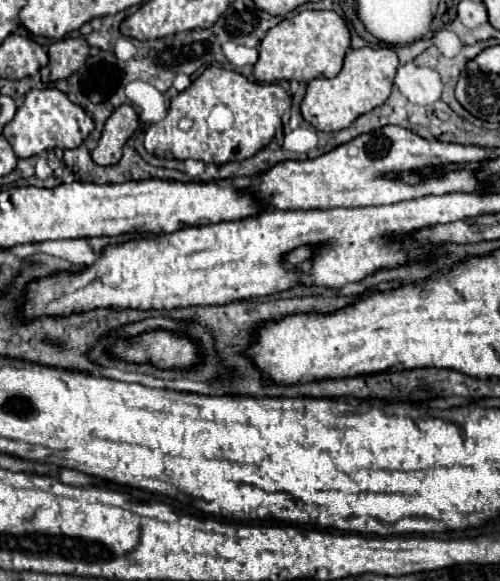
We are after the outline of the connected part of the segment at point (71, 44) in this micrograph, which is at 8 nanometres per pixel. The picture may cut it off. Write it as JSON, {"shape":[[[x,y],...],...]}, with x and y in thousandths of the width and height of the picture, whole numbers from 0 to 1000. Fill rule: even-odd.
{"shape":[[[166,62],[114,69],[96,83],[98,110],[80,120],[88,143],[106,143],[126,134],[138,134],[154,124],[178,96],[178,76]]]}

